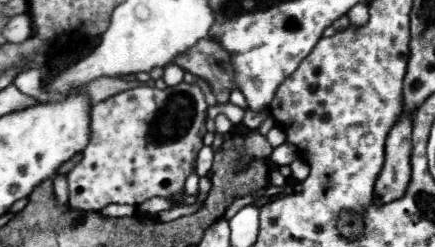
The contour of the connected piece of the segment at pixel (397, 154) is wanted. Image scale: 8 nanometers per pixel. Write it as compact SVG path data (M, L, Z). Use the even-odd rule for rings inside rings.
M404 114L388 134L386 162L374 186L374 204L388 204L404 196L410 182L412 120Z

